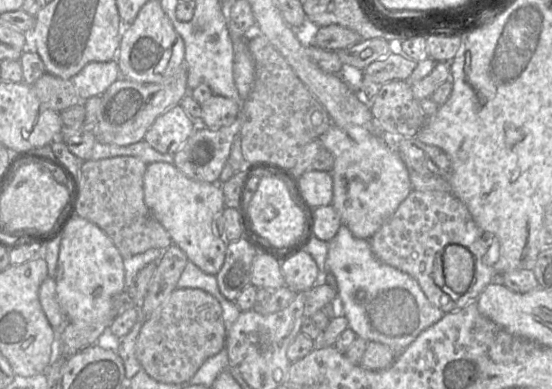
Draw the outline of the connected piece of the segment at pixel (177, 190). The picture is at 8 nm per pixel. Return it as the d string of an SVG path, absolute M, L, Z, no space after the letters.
M154 162L146 168L143 188L145 204L166 229L172 243L203 272L216 276L223 266L228 244L213 230L214 218L226 207L222 187L218 183L192 180L174 164Z

